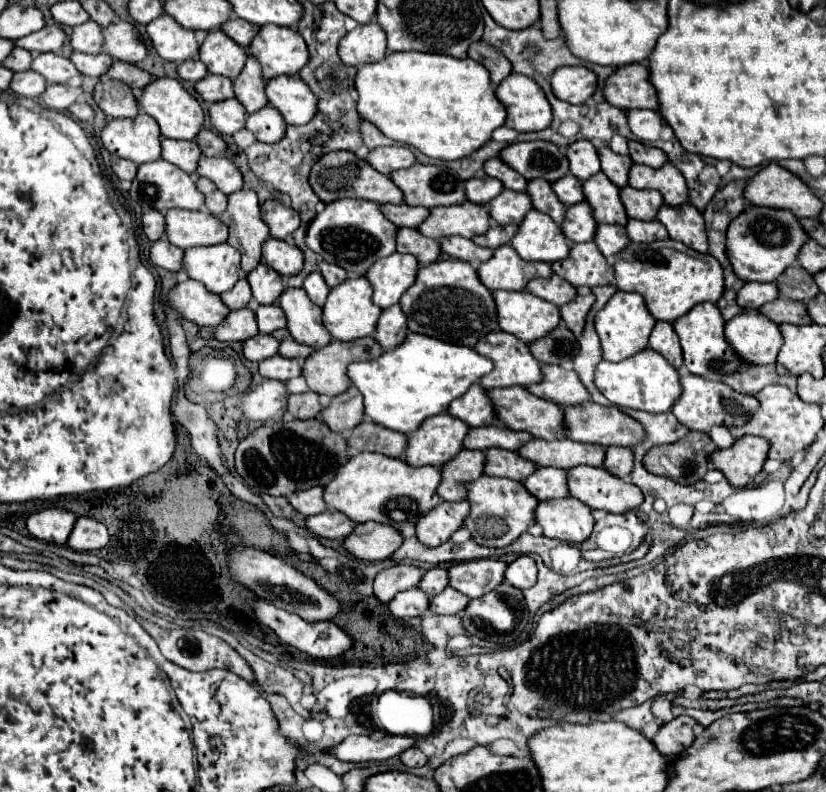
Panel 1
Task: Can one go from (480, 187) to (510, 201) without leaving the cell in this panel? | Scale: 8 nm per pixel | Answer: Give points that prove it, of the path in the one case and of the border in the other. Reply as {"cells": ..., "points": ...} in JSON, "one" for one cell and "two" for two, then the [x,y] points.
{"cells":"two","points":[[487,206],[488,203],[491,200],[494,200],[494,197],[497,197],[504,189]]}

